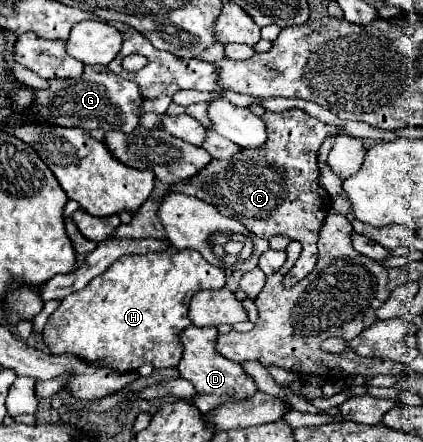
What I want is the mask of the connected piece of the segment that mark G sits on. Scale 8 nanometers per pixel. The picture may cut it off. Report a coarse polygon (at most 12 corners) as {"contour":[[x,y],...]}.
{"contour":[[103,65],[35,91],[35,117],[131,133],[139,87]]}

